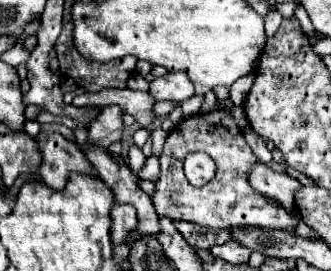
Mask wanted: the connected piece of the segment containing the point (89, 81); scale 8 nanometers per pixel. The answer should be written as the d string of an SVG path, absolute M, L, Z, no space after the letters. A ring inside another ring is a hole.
M70 19L64 23L64 31L54 49L58 53L64 75L72 77L80 87L84 87L90 93L96 93L106 87L126 87L126 81L132 77L134 65L136 65L136 59L132 57L116 59L104 65L96 65L80 59L80 55L72 47Z

